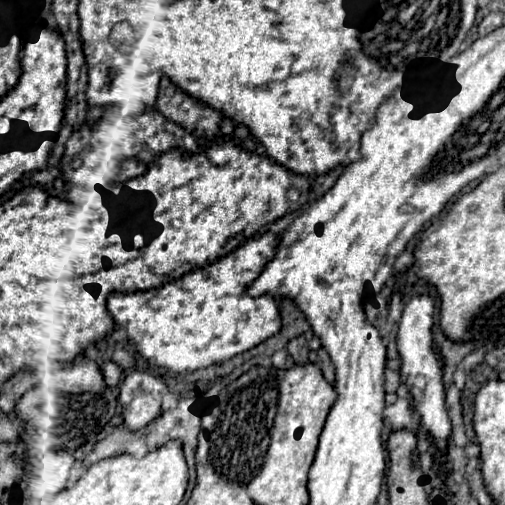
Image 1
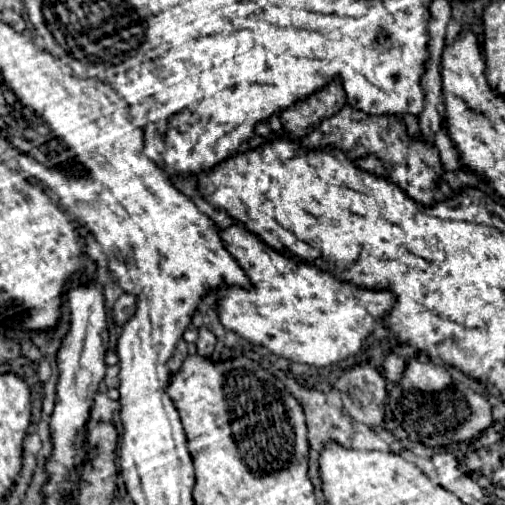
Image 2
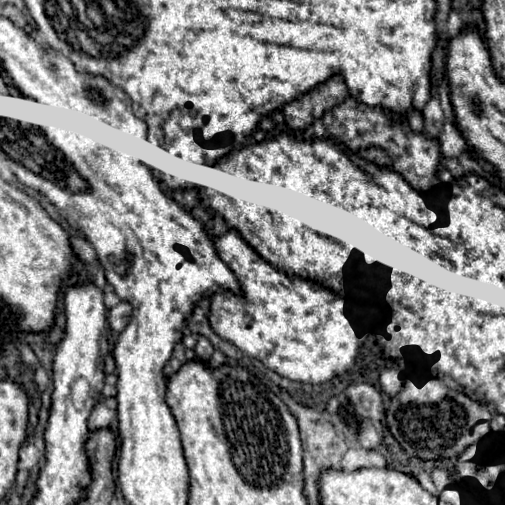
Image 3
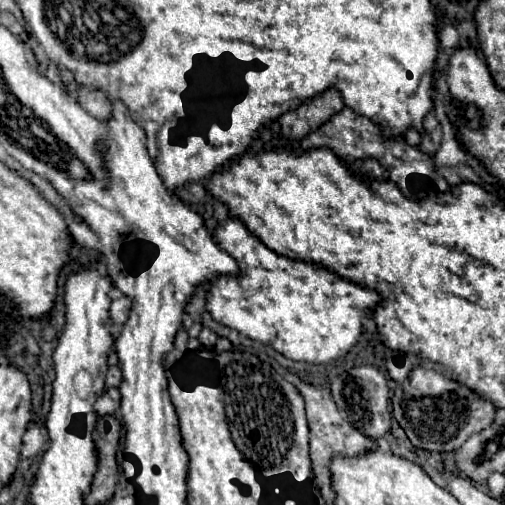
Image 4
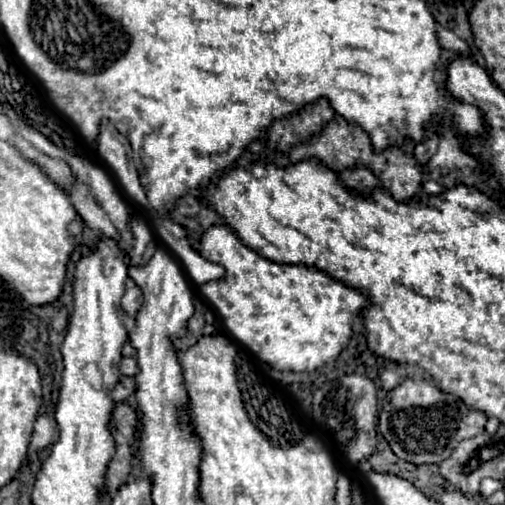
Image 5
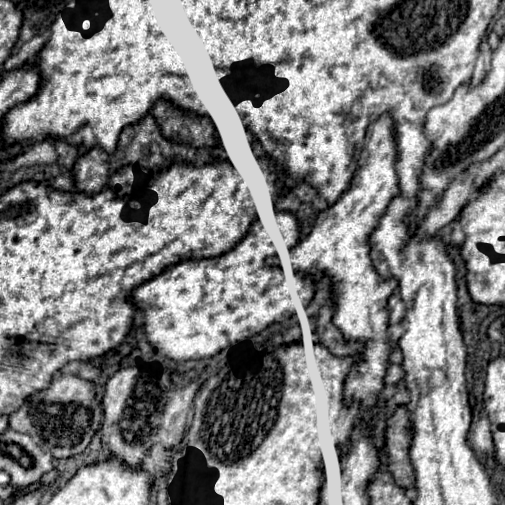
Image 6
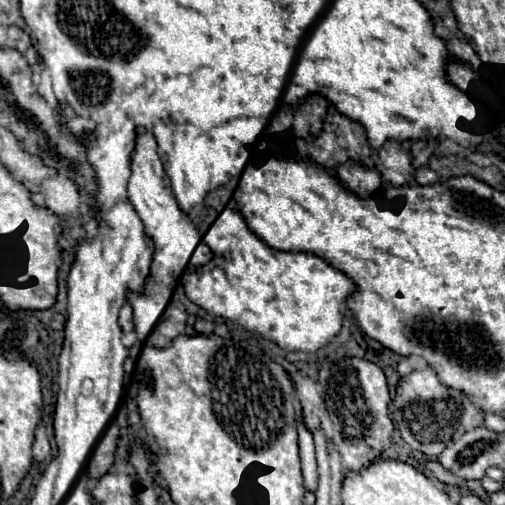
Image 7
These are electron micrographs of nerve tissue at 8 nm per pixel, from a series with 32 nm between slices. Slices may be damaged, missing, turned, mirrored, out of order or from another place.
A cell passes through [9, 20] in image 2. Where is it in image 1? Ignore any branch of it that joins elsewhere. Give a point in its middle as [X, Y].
[492, 21]

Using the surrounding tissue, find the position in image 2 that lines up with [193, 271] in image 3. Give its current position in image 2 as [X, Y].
[196, 263]

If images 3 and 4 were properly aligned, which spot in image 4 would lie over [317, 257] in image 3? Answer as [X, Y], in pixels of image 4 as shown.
[321, 243]

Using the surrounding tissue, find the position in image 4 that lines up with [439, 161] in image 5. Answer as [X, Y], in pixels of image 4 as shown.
[444, 157]

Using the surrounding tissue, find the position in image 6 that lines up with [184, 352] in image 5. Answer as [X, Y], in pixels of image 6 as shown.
[340, 362]

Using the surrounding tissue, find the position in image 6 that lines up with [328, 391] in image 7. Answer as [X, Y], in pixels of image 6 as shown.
[160, 399]

